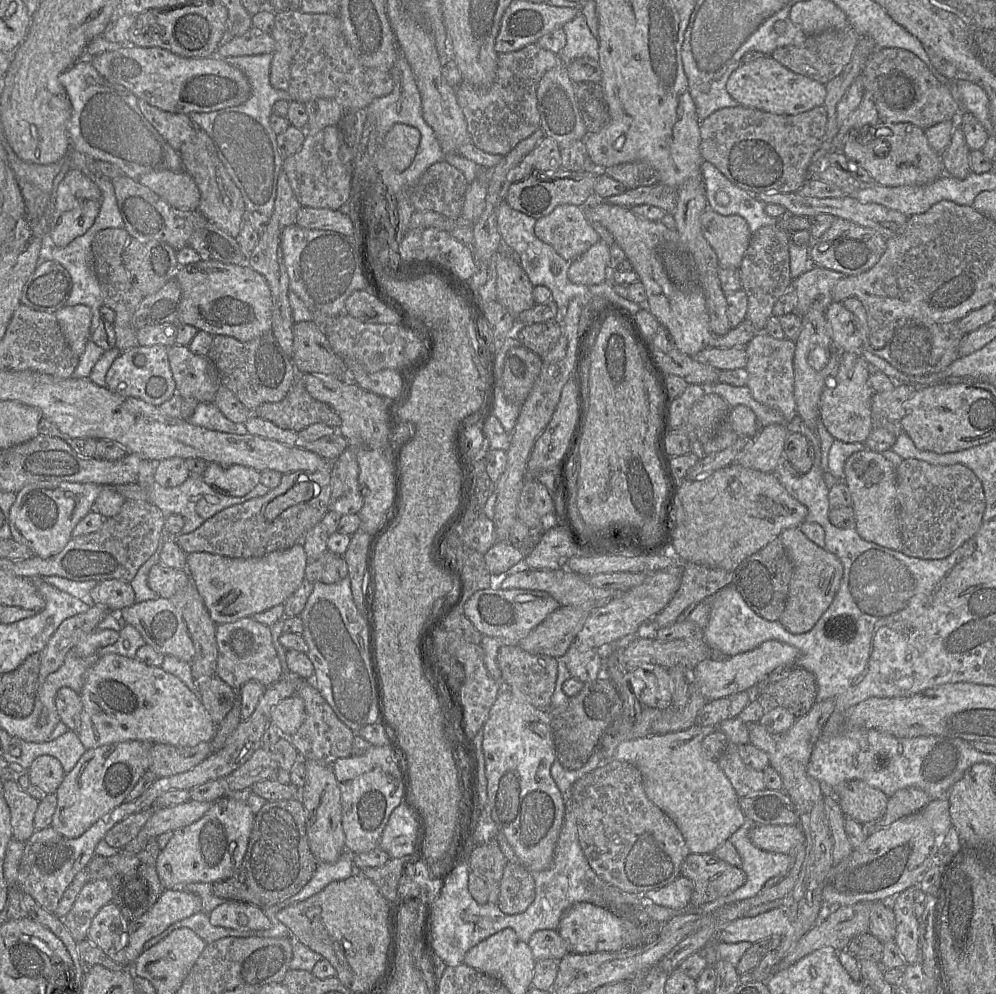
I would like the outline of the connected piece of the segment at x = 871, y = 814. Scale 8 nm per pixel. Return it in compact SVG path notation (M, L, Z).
M851 780L833 793L846 817L866 824L878 821L885 813L889 797L864 781Z

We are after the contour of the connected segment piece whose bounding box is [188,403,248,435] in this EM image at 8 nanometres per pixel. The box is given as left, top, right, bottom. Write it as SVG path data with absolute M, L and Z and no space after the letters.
M199 403L188 421L195 426L212 431L237 435L248 434L243 423L233 423L228 420L213 403Z

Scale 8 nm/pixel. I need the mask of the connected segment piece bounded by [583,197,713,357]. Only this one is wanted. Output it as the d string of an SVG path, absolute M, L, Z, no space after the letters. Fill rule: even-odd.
M593 198L586 206L589 221L599 221L613 236L614 242L624 251L640 282L644 285L647 300L645 307L661 326L671 333L675 348L694 357L708 346L713 334L704 291L694 259L683 245L676 229L669 229L660 221L650 221L633 214L630 209Z

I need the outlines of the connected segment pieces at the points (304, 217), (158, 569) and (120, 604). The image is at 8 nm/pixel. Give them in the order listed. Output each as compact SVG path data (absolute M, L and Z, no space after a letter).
M301 207L295 224L305 229L331 230L343 235L353 235L356 231L348 215L327 208Z
M158 563L150 569L148 574L149 587L162 598L170 599L188 583L187 568L179 570Z
M118 579L98 581L97 585L91 590L90 595L97 606L105 606L110 611L121 611L135 604L135 593L130 583Z

